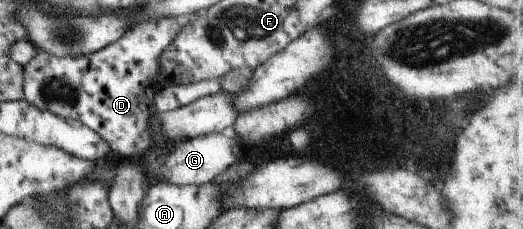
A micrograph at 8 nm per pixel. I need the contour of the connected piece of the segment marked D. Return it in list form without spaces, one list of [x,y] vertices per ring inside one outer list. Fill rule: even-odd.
[[[162,16],[145,19],[129,27],[115,42],[73,58],[57,58],[36,50],[35,56],[22,66],[23,98],[39,110],[83,123],[97,133],[116,156],[142,155],[151,143],[147,130],[158,58],[184,23],[185,20]]]

